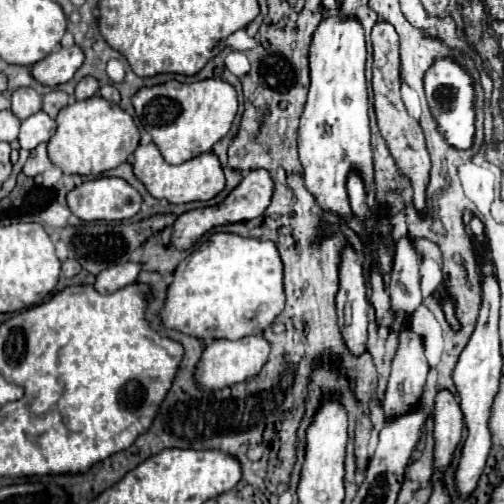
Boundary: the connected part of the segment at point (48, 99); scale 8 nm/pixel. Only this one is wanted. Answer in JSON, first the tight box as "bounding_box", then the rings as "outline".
{"bounding_box":[42,89,68,119],"outline":[[[54,89],[54,91],[50,91],[50,93],[46,93],[46,95],[44,95],[42,111],[46,111],[52,119],[56,119],[58,111],[60,111],[62,107],[66,107],[66,105],[68,105],[68,95],[66,95],[64,91]]]}

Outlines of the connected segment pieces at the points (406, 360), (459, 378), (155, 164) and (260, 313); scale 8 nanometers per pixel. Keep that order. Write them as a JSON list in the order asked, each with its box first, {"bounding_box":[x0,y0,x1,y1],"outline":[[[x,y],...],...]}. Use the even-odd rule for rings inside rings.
[{"bounding_box":[384,315,428,417],"outline":[[[406,315],[404,323],[402,323],[402,331],[400,331],[400,341],[398,341],[398,351],[396,357],[392,361],[392,373],[388,379],[388,389],[386,389],[386,397],[384,397],[384,411],[386,417],[390,417],[390,413],[402,413],[402,409],[410,409],[410,405],[414,405],[414,401],[418,401],[418,397],[422,397],[424,393],[424,385],[426,385],[426,375],[428,375],[428,361],[424,355],[424,345],[422,345],[422,337],[412,331],[412,315]]]},{"bounding_box":[454,261,502,499],"outline":[[[486,261],[482,265],[482,291],[484,301],[480,307],[480,315],[476,321],[476,327],[470,335],[468,345],[464,347],[460,361],[454,369],[454,385],[458,389],[460,397],[460,409],[464,413],[464,423],[468,427],[468,437],[462,445],[462,455],[458,461],[458,467],[454,471],[454,487],[460,499],[472,497],[476,483],[484,471],[486,457],[490,453],[490,431],[488,431],[488,417],[492,399],[498,393],[498,379],[502,371],[502,355],[500,355],[500,335],[498,335],[498,313],[500,313],[500,289],[498,281],[492,275],[492,267]]]},{"bounding_box":[134,143,226,203],"outline":[[[154,143],[140,145],[134,151],[134,175],[146,185],[148,193],[154,199],[166,199],[168,203],[190,203],[190,201],[208,201],[216,197],[226,187],[226,177],[220,167],[220,161],[214,153],[202,153],[182,165],[170,165],[164,161],[160,149]]]},{"bounding_box":[162,233,284,341],"outline":[[[214,233],[198,249],[194,249],[174,271],[174,281],[168,287],[166,305],[162,309],[162,323],[168,329],[178,329],[204,341],[238,339],[258,335],[282,313],[284,295],[284,263],[274,241],[240,237],[236,233]]]}]

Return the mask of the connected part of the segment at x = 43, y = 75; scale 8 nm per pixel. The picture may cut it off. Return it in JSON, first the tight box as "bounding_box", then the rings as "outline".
{"bounding_box":[32,45,84,87],"outline":[[[72,45],[68,49],[60,47],[48,57],[44,57],[42,61],[38,61],[32,67],[32,75],[42,85],[54,87],[70,81],[74,73],[82,67],[82,63],[84,63],[84,51],[78,45]]]}

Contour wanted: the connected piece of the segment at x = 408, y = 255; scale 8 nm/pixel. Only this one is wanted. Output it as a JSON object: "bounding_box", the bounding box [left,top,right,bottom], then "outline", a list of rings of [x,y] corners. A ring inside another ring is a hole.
{"bounding_box":[390,235,420,313],"outline":[[[404,235],[396,243],[394,269],[390,275],[390,309],[392,313],[414,313],[420,303],[420,253],[414,239]]]}

